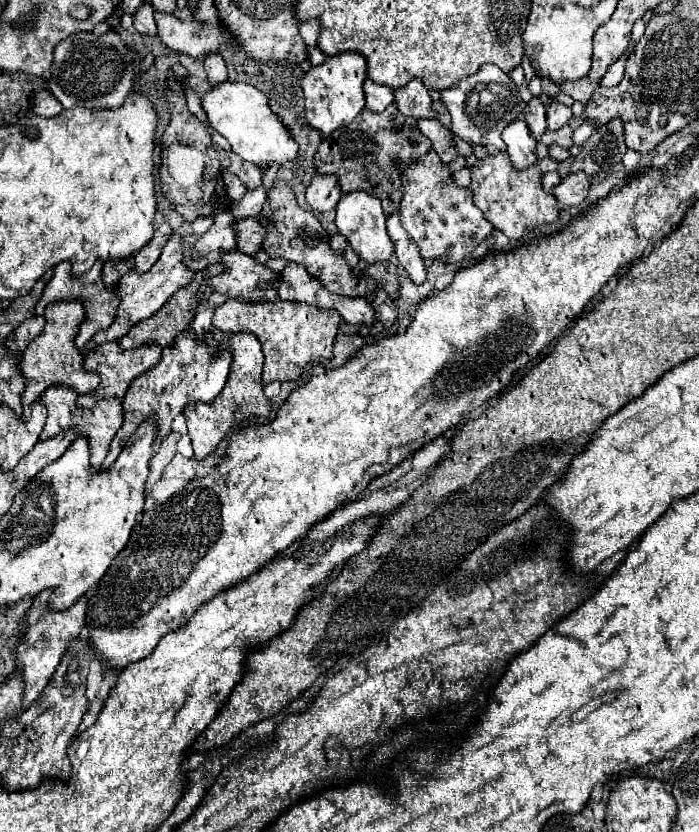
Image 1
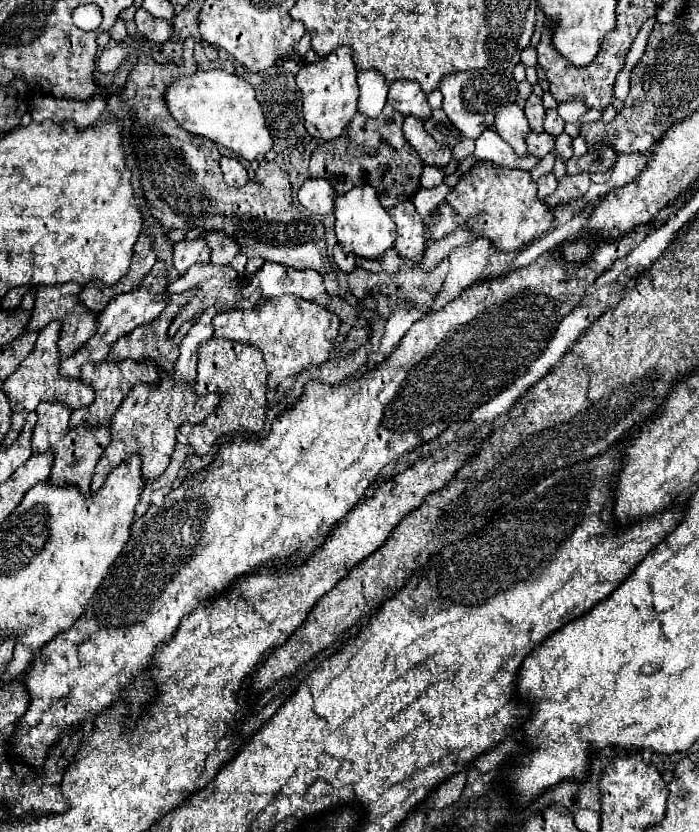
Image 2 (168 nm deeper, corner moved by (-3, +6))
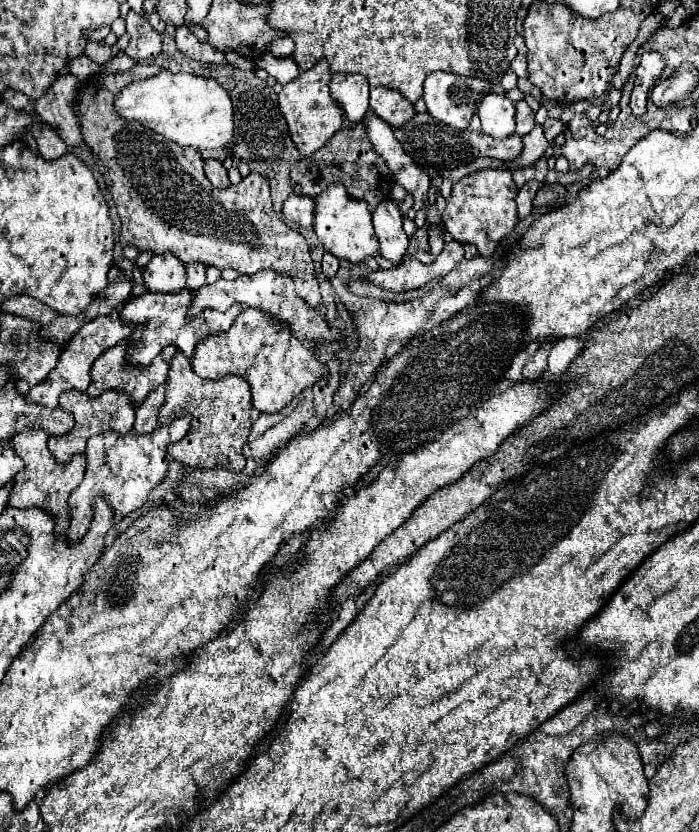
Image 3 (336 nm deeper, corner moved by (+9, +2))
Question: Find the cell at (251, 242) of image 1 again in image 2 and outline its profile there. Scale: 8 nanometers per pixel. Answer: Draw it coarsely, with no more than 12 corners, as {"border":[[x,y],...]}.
{"border":[[207,233],[211,261],[227,265],[241,253],[233,237]]}

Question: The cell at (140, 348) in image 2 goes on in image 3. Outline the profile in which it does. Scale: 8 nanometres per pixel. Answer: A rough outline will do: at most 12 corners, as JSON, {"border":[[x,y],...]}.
{"border":[[129,339],[97,357],[89,397],[129,395],[139,407],[167,381],[175,347],[149,367],[129,367]]}

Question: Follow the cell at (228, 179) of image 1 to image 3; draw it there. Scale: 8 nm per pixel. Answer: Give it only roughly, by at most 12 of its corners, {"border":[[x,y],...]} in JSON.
{"border":[[205,159],[205,175],[213,187],[229,187],[227,169]]}

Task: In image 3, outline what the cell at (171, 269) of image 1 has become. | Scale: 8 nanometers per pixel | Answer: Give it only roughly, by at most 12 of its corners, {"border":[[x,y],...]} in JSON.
{"border":[[101,315],[63,347],[57,367],[27,393],[57,407],[63,391],[85,391],[93,359],[133,331]]}

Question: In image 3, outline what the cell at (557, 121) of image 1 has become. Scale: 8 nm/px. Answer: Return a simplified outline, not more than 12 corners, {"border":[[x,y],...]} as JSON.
{"border":[[543,127],[523,137],[521,157],[505,165],[507,171],[533,167],[549,147]]}

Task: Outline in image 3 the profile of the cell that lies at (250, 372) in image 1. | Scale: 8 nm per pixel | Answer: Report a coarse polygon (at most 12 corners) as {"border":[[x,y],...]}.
{"border":[[175,353],[157,427],[191,415],[169,455],[241,473],[245,379],[201,381]]}

